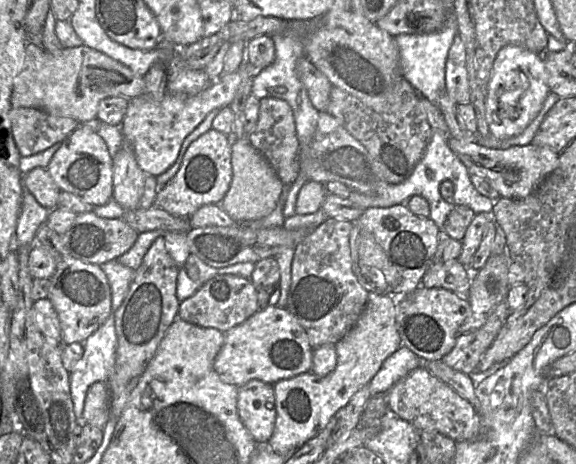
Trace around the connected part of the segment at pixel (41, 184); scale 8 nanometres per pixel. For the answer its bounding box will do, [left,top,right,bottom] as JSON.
[22,167,61,210]

